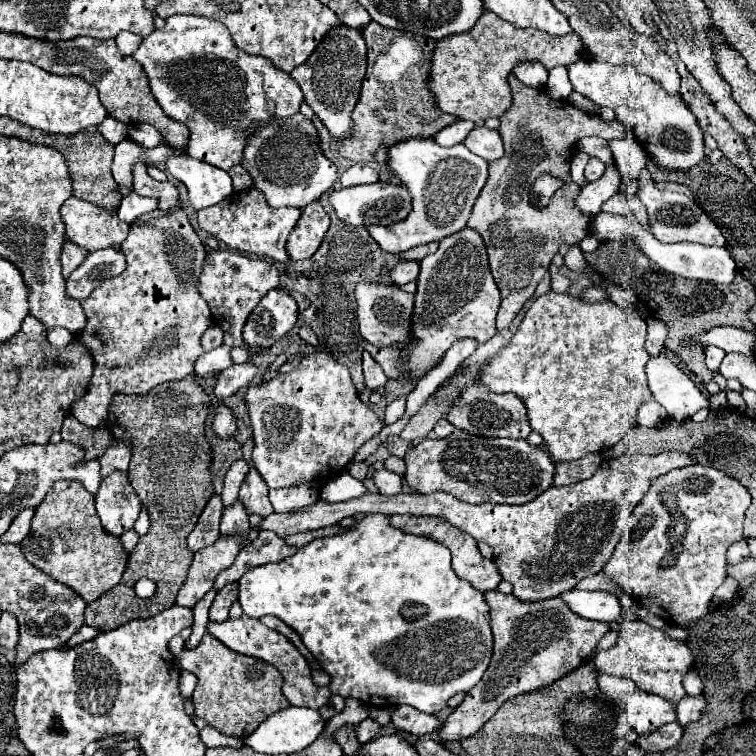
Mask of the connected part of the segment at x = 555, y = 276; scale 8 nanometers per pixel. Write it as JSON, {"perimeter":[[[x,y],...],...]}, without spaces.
{"perimeter":[[[552,272],[551,279],[551,290],[557,293],[566,293],[571,285],[571,281],[558,272]]]}

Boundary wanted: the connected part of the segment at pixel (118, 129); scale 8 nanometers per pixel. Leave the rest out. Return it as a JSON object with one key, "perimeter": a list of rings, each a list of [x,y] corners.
{"perimeter":[[[107,118],[107,120],[103,120],[103,124],[99,124],[99,134],[107,140],[107,142],[111,142],[111,144],[117,144],[119,140],[123,140],[125,136],[127,136],[127,126],[123,124],[123,122],[119,122],[119,120],[115,120],[115,118]]]}

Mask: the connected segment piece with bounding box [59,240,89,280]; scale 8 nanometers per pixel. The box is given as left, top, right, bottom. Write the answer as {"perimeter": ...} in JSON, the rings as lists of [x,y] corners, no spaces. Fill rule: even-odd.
{"perimeter":[[[69,240],[63,242],[63,252],[61,252],[61,270],[63,270],[63,278],[67,280],[67,276],[87,258],[87,250],[79,248],[77,244],[71,244]]]}

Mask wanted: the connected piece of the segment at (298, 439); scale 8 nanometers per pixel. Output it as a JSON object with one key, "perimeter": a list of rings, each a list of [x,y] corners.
{"perimeter":[[[315,352],[301,358],[291,372],[279,374],[267,384],[251,384],[245,392],[245,406],[255,440],[253,464],[269,488],[295,486],[315,478],[319,482],[327,482],[329,478],[341,474],[355,452],[383,428],[383,422],[377,418],[371,406],[363,404],[357,396],[349,370],[327,352]]]}

